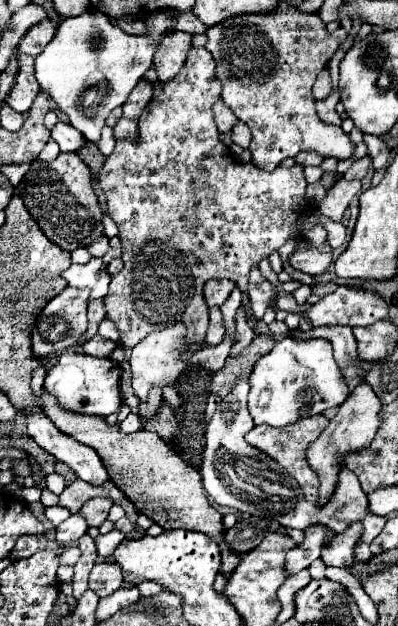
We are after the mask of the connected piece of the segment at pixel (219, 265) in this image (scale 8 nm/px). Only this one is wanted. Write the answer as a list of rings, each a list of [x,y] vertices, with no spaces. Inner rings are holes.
[[[191,47],[191,51],[187,53],[187,61],[181,67],[181,71],[177,73],[177,77],[173,77],[171,81],[153,81],[153,95],[149,99],[149,105],[143,109],[141,119],[139,119],[139,137],[135,141],[129,139],[121,139],[115,145],[113,155],[105,161],[101,175],[99,175],[99,185],[107,195],[107,209],[109,209],[109,217],[117,223],[121,235],[121,245],[123,245],[123,271],[119,275],[113,275],[111,285],[109,285],[109,295],[105,297],[105,309],[107,309],[107,317],[117,325],[119,333],[121,333],[121,345],[123,347],[135,347],[147,333],[157,331],[157,329],[167,329],[175,323],[183,323],[187,327],[185,331],[185,339],[191,339],[191,343],[201,345],[205,343],[205,331],[207,331],[207,305],[203,299],[203,285],[211,279],[231,279],[239,285],[239,289],[243,293],[247,293],[247,283],[249,283],[249,271],[253,265],[257,265],[265,255],[271,255],[273,251],[277,251],[281,245],[285,245],[285,241],[289,239],[289,235],[293,231],[299,233],[297,243],[301,243],[301,235],[303,241],[311,243],[311,245],[323,245],[327,231],[321,225],[315,225],[309,231],[299,231],[297,229],[297,221],[301,219],[301,215],[307,215],[311,205],[305,201],[305,189],[307,189],[307,181],[303,177],[303,167],[301,165],[293,165],[293,167],[277,167],[273,173],[263,171],[259,167],[255,167],[253,163],[237,163],[231,153],[227,151],[227,147],[219,141],[219,131],[217,125],[213,121],[213,105],[219,101],[221,95],[221,81],[215,75],[215,61],[211,57],[211,53],[205,47]]]

